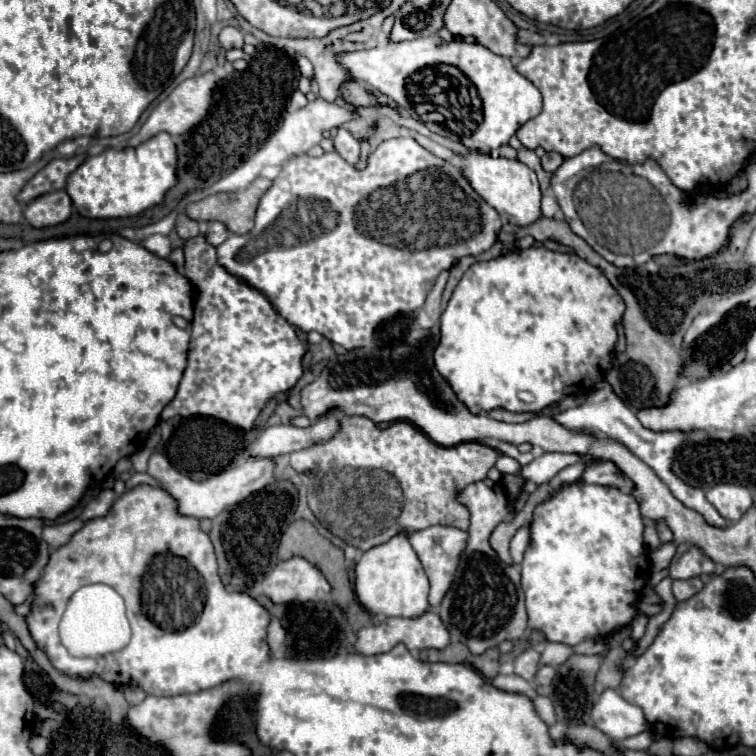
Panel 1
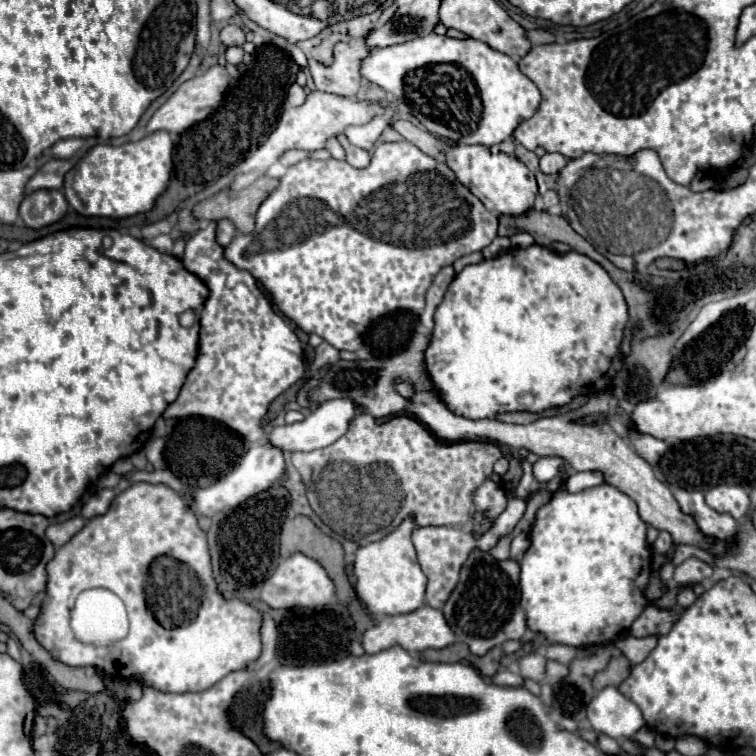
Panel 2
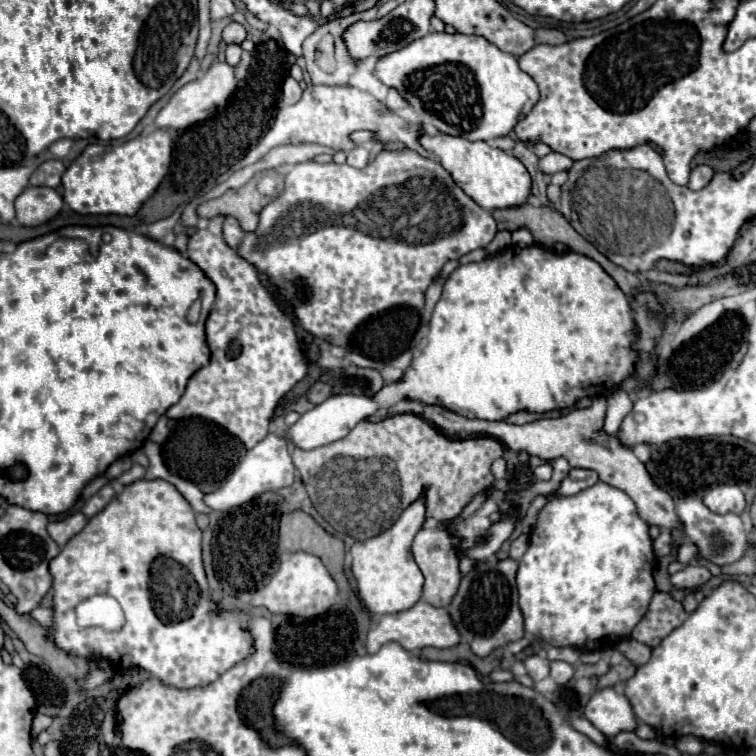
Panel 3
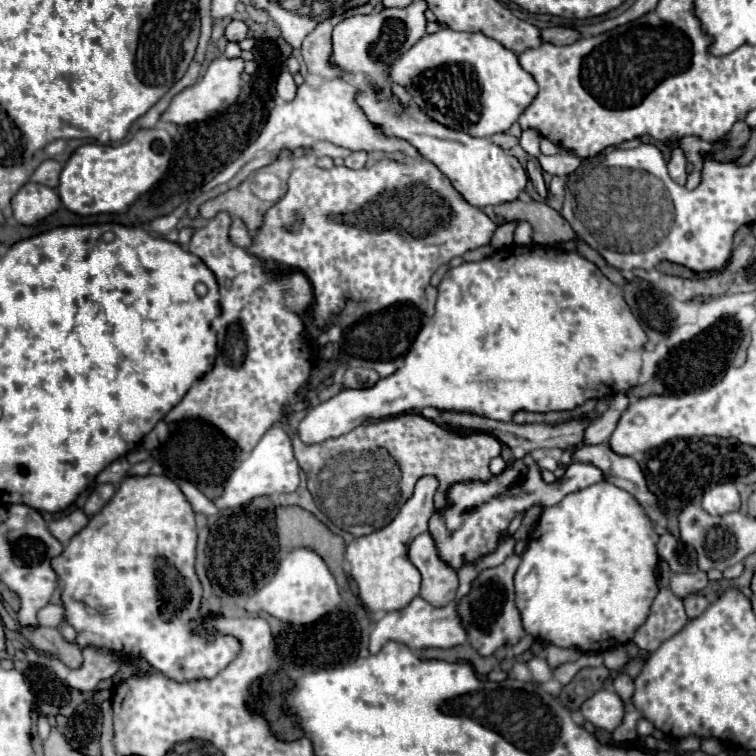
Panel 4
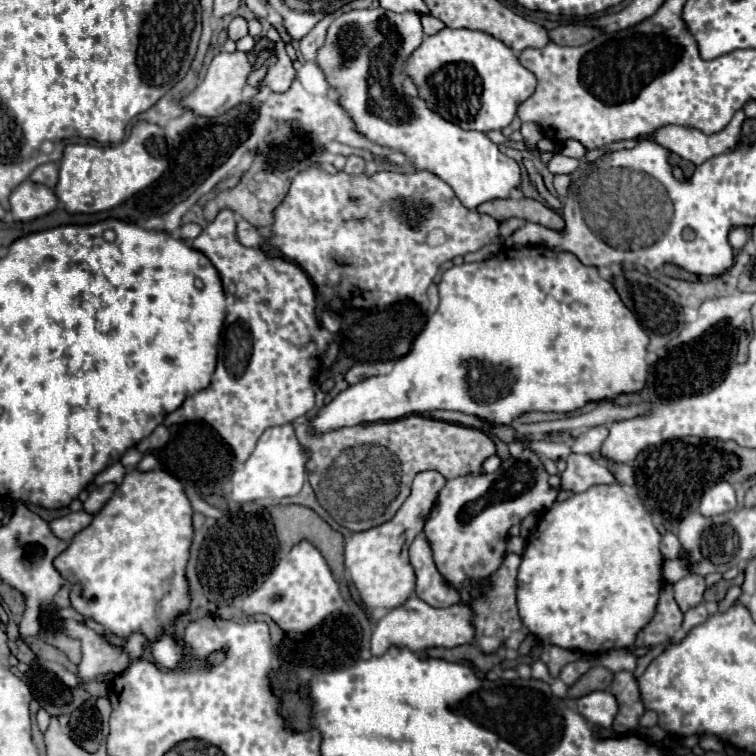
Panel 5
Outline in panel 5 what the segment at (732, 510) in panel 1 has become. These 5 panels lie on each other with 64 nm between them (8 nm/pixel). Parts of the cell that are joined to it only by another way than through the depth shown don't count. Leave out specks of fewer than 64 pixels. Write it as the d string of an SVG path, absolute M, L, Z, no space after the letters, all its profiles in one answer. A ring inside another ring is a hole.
M718 482L716 486L712 486L700 502L698 512L702 516L718 516L724 512L730 512L736 508L736 494L734 488L728 482Z

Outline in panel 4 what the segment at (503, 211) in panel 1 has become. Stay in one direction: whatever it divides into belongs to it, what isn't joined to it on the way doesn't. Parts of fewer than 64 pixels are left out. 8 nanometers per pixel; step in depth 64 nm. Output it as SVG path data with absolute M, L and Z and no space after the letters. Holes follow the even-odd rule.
M370 86L358 90L356 94L356 104L362 108L368 122L378 126L386 136L400 138L412 144L418 150L420 158L432 162L452 182L452 186L468 204L476 208L484 208L488 204L502 204L516 200L518 194L524 190L528 176L522 164L514 156L504 152L500 146L492 144L488 138L470 136L466 132L452 130L432 120L414 104L412 104L412 118L406 120L404 112L400 112L400 108L394 110L390 102L392 100L388 96L378 96L376 90Z

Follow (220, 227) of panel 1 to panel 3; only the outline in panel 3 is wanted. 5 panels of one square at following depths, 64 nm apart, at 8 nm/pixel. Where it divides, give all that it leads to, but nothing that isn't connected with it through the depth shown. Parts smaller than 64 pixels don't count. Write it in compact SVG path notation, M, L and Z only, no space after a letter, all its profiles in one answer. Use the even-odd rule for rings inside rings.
M228 216L226 222L224 222L224 240L226 240L226 244L232 246L232 248L236 248L236 246L242 244L242 238L244 238L244 230L240 228L238 220L232 218L232 216Z

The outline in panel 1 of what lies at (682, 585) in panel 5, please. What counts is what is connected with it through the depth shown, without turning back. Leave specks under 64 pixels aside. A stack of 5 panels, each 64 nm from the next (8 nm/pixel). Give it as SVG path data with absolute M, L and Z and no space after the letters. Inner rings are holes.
M690 546L686 554L674 564L670 564L670 578L672 580L690 580L694 576L714 574L714 562L704 556L696 546Z

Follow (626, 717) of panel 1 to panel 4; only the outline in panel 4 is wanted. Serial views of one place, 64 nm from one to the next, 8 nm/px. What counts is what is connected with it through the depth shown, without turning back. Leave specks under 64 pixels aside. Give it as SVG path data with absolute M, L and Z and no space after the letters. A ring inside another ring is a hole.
M600 690L580 706L580 714L596 728L612 732L624 716L624 704L616 692Z

